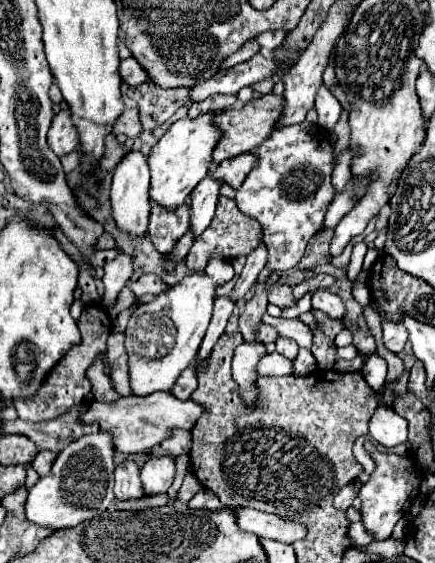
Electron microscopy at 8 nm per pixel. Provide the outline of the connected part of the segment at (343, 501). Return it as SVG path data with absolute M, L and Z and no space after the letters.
M352 481L350 484L341 488L334 497L334 506L341 510L347 510L358 495L361 483L359 481Z

